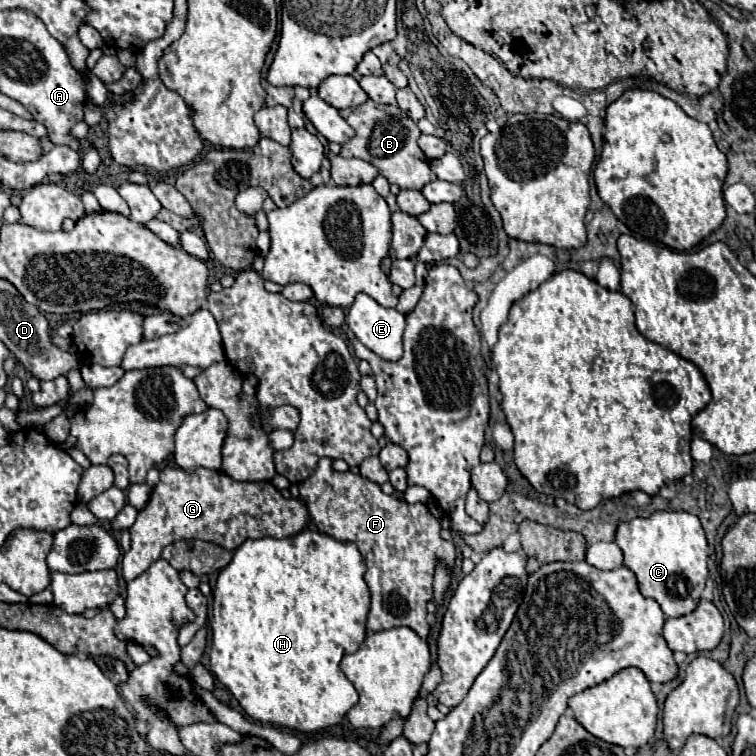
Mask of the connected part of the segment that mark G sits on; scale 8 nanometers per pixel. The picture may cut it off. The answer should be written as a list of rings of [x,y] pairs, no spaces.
[[[166,467],[160,471],[160,483],[154,487],[150,501],[130,527],[132,547],[124,553],[122,579],[136,579],[156,559],[160,559],[162,549],[174,541],[202,539],[234,551],[246,539],[260,539],[268,535],[292,537],[300,533],[308,521],[306,505],[300,499],[284,499],[270,481],[242,483],[222,471],[204,467],[198,467],[192,473],[184,473],[178,467]]]

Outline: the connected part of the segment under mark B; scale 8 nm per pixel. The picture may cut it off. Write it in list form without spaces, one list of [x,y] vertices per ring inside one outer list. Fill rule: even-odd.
[[[366,101],[354,109],[342,109],[340,115],[354,127],[356,135],[348,143],[342,145],[340,157],[358,157],[374,167],[388,179],[388,183],[398,185],[400,189],[422,189],[426,183],[434,181],[436,175],[428,167],[428,159],[418,147],[420,129],[416,123],[406,117],[394,105],[380,105],[374,101]]]

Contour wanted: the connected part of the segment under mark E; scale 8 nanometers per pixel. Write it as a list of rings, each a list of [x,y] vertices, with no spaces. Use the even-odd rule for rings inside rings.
[[[358,293],[354,305],[348,309],[346,325],[354,331],[362,345],[386,361],[402,357],[404,315],[396,309],[386,309],[366,293]]]

